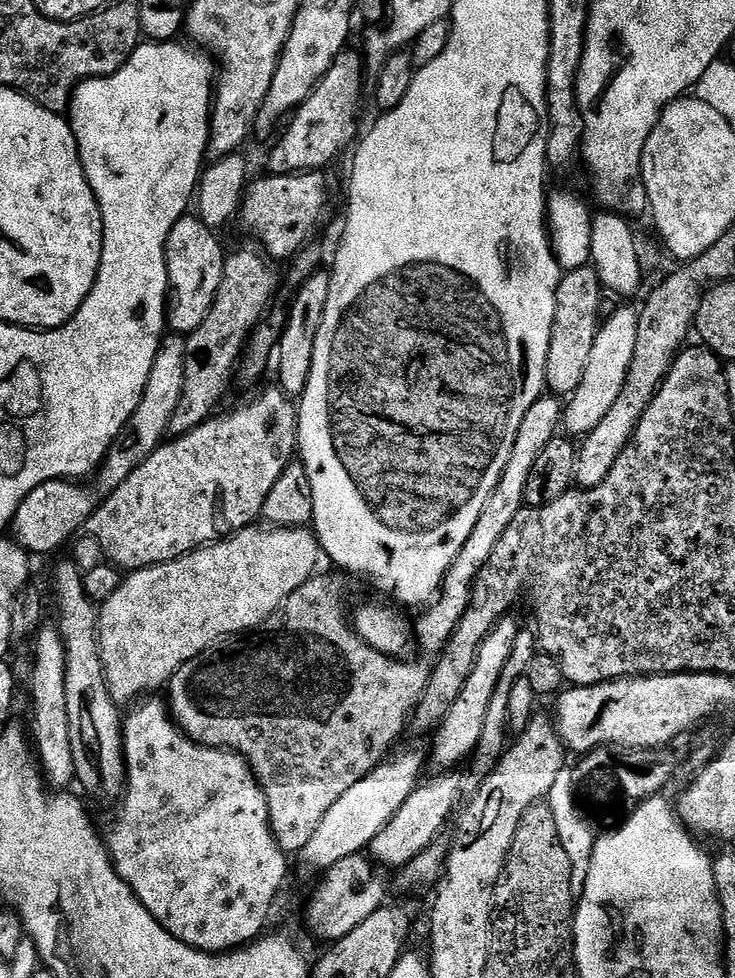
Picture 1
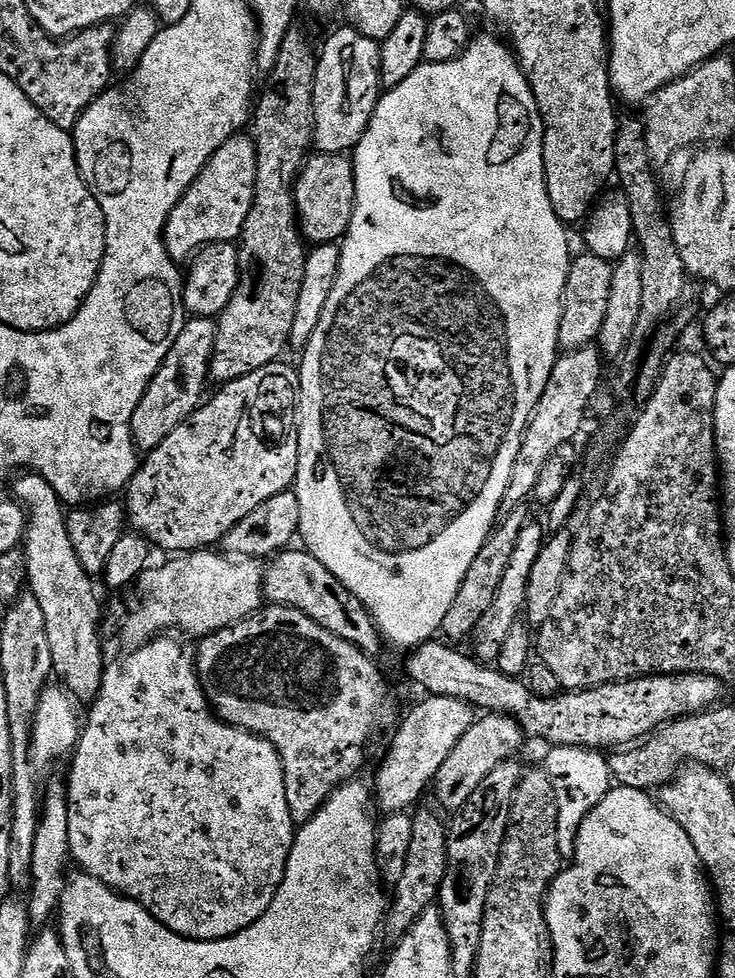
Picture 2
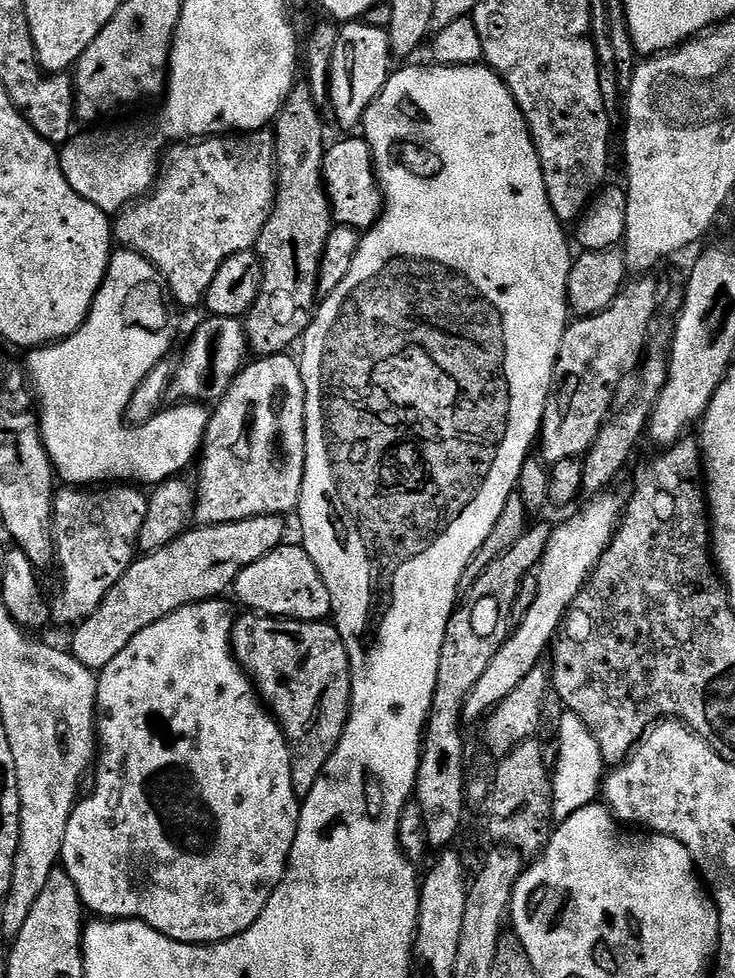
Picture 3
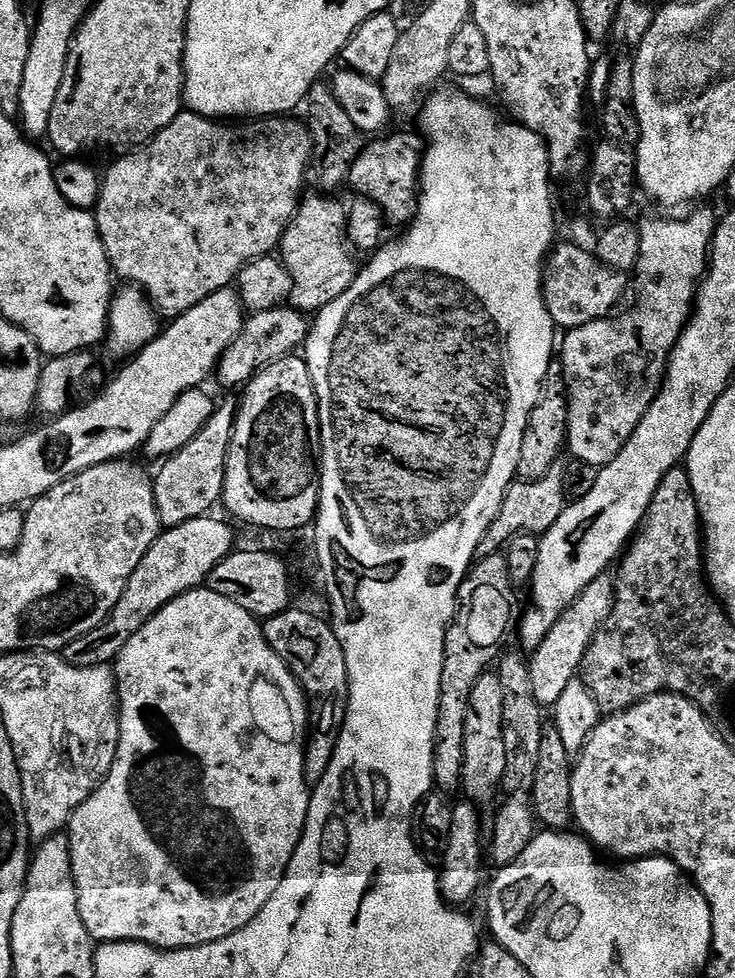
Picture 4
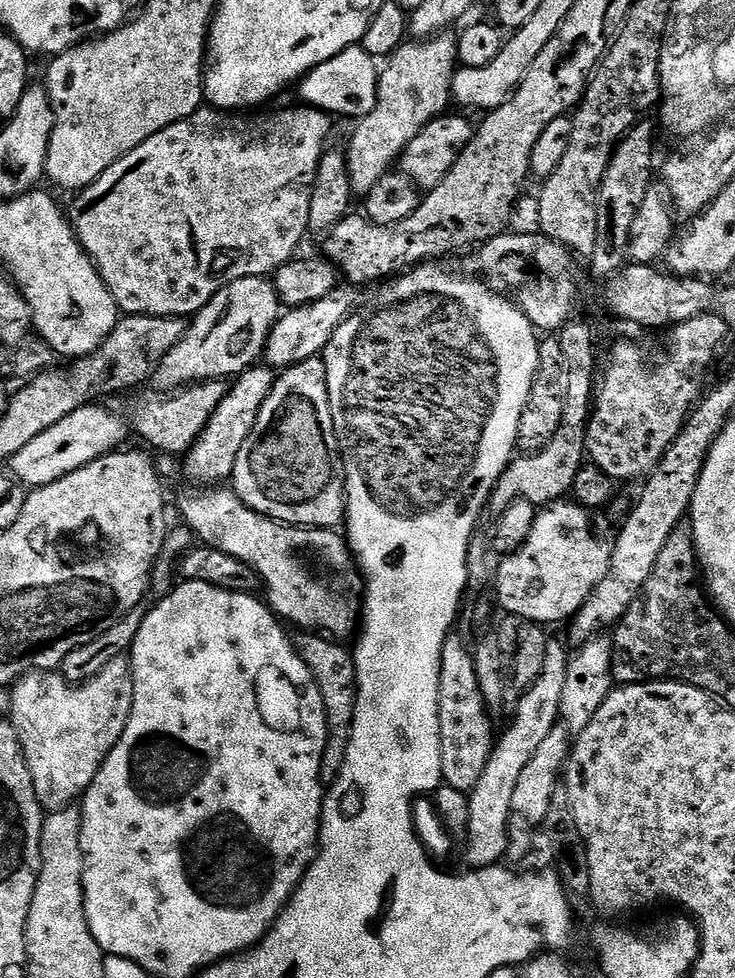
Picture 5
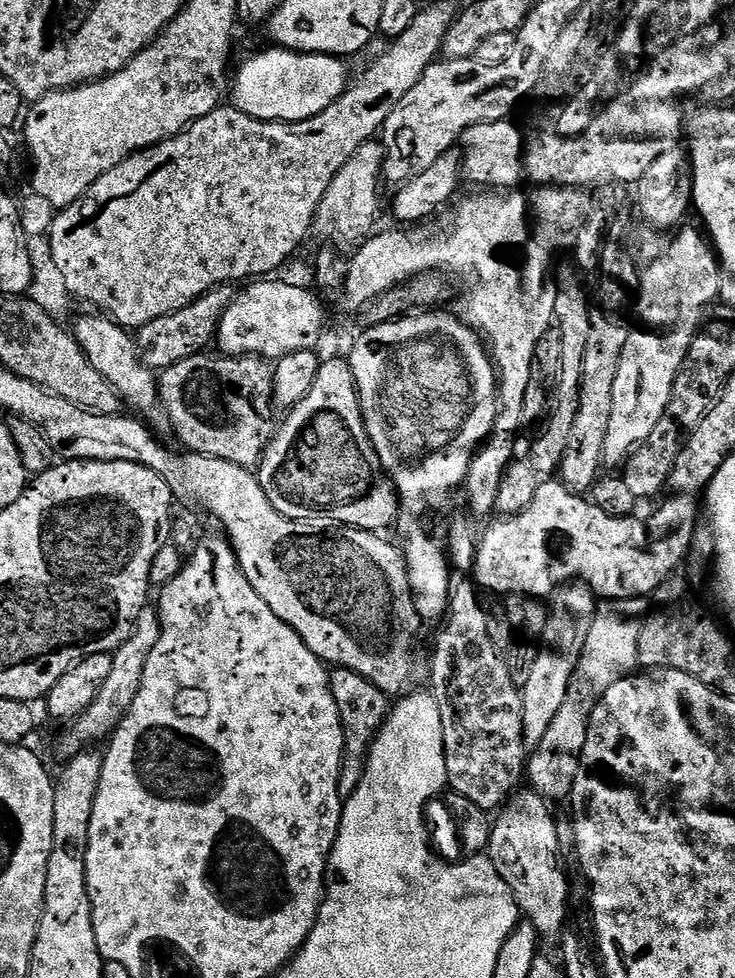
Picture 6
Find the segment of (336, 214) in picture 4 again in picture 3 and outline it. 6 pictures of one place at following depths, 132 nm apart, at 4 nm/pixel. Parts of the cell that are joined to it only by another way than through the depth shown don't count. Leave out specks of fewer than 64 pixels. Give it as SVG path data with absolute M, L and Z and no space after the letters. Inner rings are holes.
M298 82L290 90L290 94L286 98L286 102L281 106L279 114L274 121L274 135L276 137L276 200L272 203L272 212L268 216L266 226L262 226L262 234L256 239L255 253L260 257L260 265L262 266L262 282L260 283L260 293L258 298L252 304L250 311L243 317L244 334L248 338L248 347L255 353L257 357L262 356L278 356L289 351L288 347L292 343L299 341L303 337L304 331L312 324L313 315L318 307L318 274L320 273L320 263L322 262L322 254L326 246L326 238L334 227L332 218L332 205L328 203L328 193L324 190L324 154L326 151L326 143L324 144L324 122L320 118L322 112L321 105L314 102L314 98L310 94L307 83Z

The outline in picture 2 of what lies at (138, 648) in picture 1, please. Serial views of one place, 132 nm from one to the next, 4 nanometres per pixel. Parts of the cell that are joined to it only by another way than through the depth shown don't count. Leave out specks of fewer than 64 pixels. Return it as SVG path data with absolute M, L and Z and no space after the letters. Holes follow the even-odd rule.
M201 550L189 552L179 558L172 558L169 564L161 568L149 567L134 585L136 601L129 606L129 616L124 620L124 640L129 649L140 648L149 644L157 636L171 633L171 628L177 628L185 637L203 638L212 632L230 628L240 620L245 620L253 612L259 612L265 603L264 574L265 565L256 558L233 559L227 554L216 550Z

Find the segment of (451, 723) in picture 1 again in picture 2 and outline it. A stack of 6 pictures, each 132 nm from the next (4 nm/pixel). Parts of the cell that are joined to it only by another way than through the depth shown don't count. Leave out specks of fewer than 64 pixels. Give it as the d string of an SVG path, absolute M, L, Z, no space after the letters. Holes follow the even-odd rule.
M536 518L529 519L518 534L518 542L514 542L514 554L510 554L510 562L506 562L506 574L502 574L502 582L498 582L498 590L494 594L494 602L490 602L490 610L482 614L474 633L476 651L474 656L481 662L496 662L499 658L500 644L506 639L506 634L524 612L526 602L526 586L530 578L530 570L534 570L534 562L538 562L538 554L546 543L545 525Z

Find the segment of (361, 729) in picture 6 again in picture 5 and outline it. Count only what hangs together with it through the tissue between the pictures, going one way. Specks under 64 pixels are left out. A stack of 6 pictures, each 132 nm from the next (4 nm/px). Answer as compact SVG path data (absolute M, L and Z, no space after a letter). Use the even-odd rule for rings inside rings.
M300 634L295 637L294 643L300 657L312 671L313 678L320 688L324 699L324 709L328 715L328 745L322 758L320 781L330 786L338 778L344 765L348 742L352 739L352 719L356 709L356 662L351 651L343 648L343 643L323 634Z

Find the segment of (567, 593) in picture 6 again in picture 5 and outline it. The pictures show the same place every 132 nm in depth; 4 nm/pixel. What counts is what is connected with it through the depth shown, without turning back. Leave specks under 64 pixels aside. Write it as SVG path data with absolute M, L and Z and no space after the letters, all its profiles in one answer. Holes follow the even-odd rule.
M549 639L546 662L542 662L542 674L538 674L536 681L517 699L520 701L516 704L512 725L505 730L501 740L499 737L495 741L490 762L486 762L486 770L482 770L482 778L478 778L478 782L468 793L470 822L462 852L465 862L468 863L465 865L469 869L494 868L505 859L510 831L508 819L513 819L514 816L512 799L518 778L522 770L530 766L530 758L534 758L534 753L546 739L546 734L558 727L560 720L562 689L566 686L566 670L570 659L570 652L564 649L565 641L561 640Z

